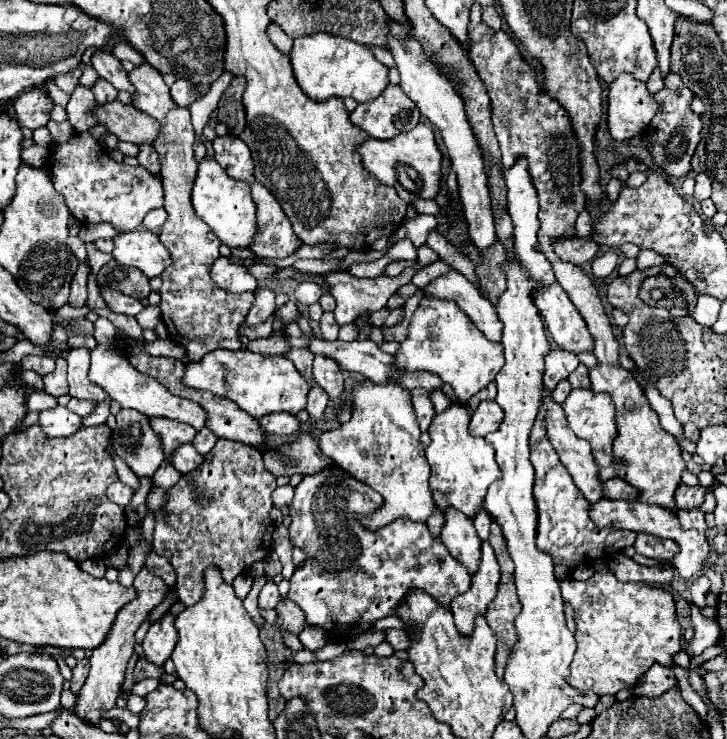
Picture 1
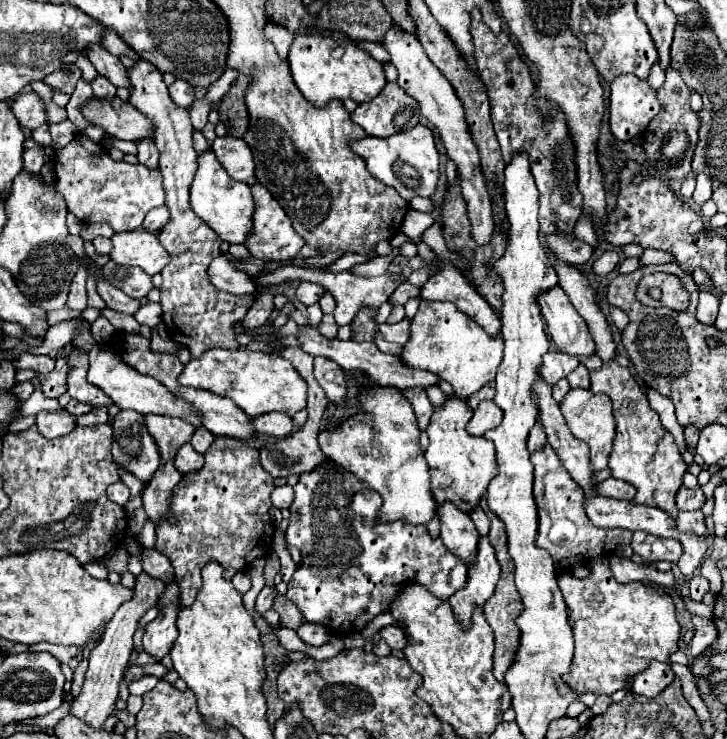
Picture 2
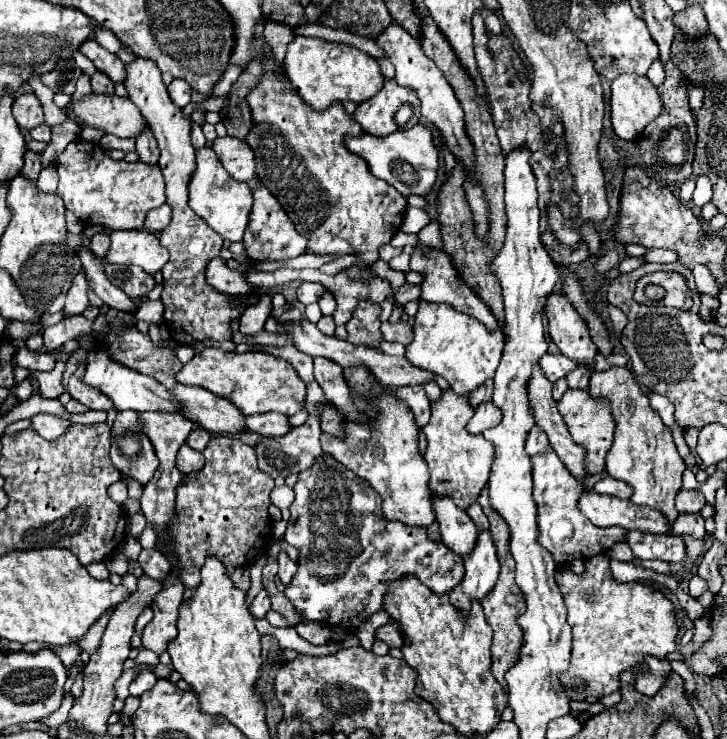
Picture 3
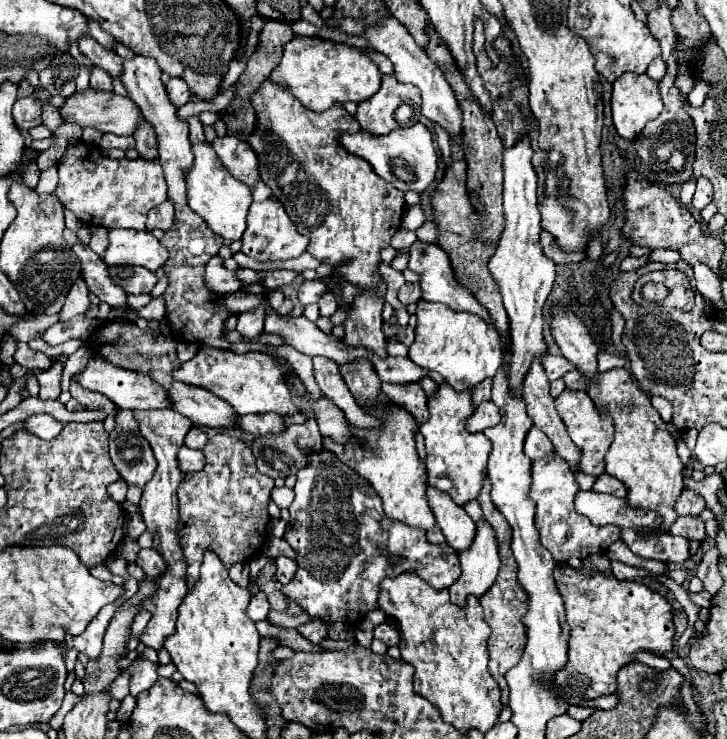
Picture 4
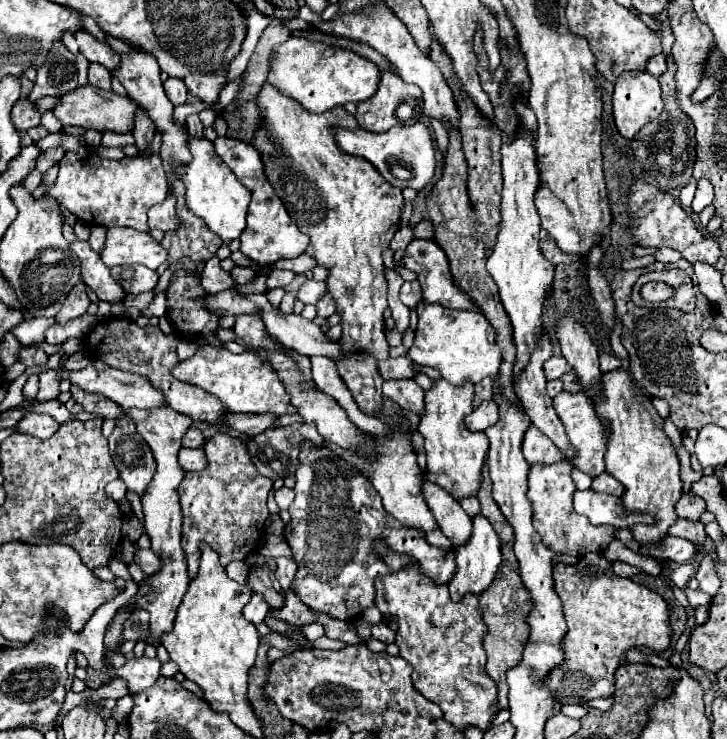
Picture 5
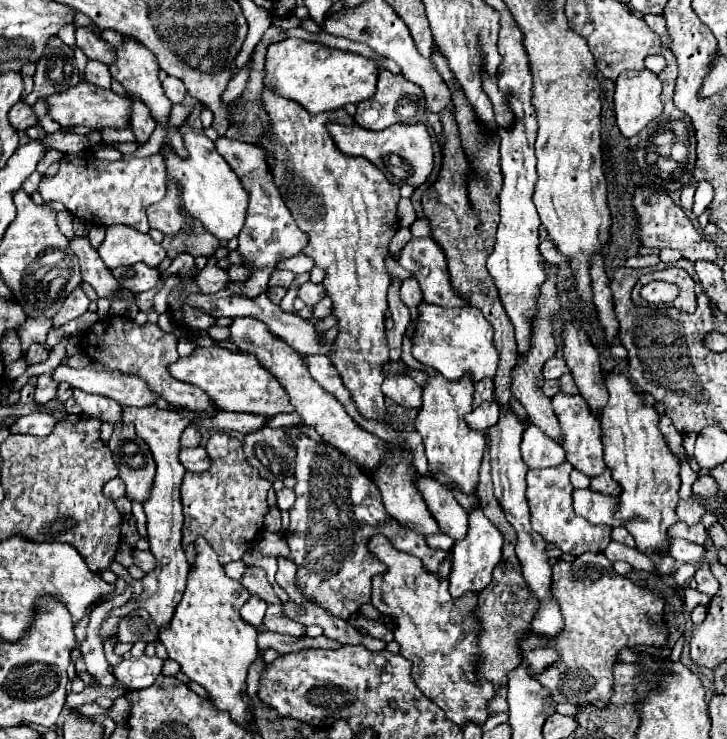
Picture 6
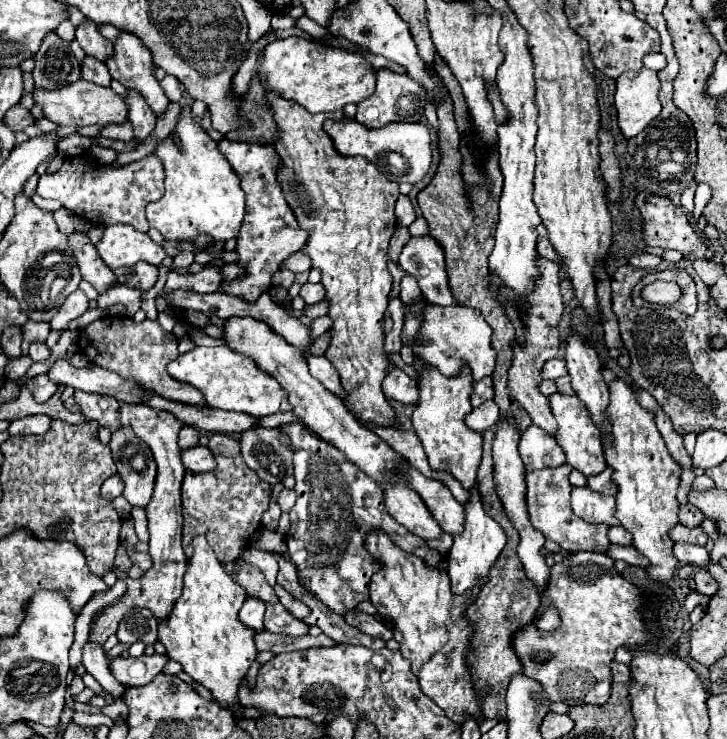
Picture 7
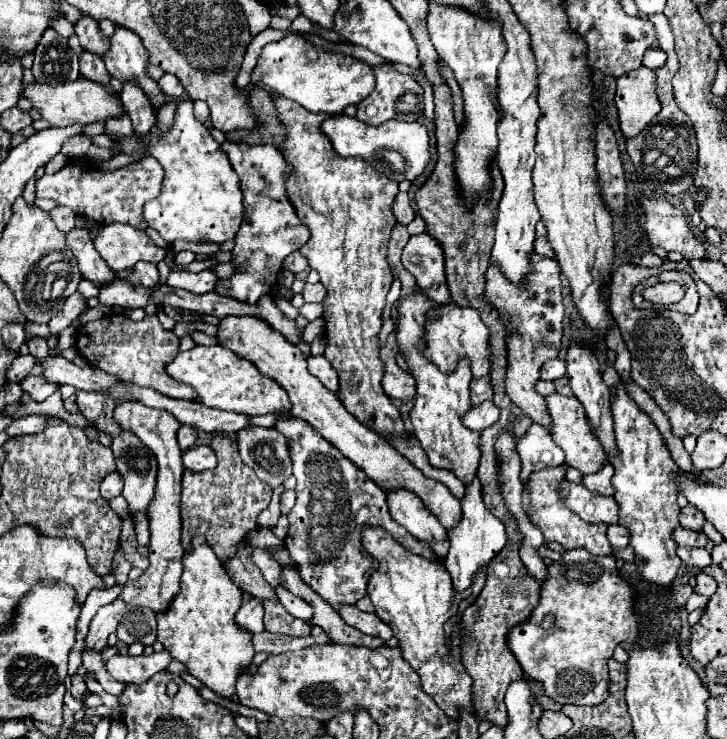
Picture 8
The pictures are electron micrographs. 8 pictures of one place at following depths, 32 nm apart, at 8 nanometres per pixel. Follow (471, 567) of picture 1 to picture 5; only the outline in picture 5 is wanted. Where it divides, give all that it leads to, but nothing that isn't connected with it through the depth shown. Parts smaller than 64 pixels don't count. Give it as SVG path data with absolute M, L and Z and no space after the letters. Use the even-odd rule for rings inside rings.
M430 480L422 482L422 494L440 530L452 540L452 546L464 544L472 532L472 520L454 500L454 496Z

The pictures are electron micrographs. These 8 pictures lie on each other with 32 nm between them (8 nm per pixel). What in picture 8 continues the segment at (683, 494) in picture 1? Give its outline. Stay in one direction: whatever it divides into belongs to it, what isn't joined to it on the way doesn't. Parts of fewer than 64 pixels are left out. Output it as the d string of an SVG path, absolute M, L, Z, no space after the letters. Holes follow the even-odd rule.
M688 504L686 508L680 510L680 526L682 526L682 528L694 530L694 532L702 532L704 522L706 522L704 514L702 514L698 508L694 508L692 504Z

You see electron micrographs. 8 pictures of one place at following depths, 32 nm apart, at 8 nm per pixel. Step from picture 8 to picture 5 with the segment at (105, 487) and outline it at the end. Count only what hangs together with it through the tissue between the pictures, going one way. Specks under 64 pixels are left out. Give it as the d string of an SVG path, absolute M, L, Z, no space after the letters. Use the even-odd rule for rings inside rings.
M120 478L112 480L110 484L106 484L106 496L112 498L112 500L122 500L126 496L126 488L124 488L124 482Z

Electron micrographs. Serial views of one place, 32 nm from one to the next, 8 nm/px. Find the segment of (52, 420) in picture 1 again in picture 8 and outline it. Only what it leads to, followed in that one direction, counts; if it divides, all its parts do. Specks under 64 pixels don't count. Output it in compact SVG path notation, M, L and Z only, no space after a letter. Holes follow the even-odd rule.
M32 414L32 416L24 416L24 418L14 420L4 432L10 438L14 438L14 436L24 436L24 434L38 434L44 430L44 426L46 426L46 418Z

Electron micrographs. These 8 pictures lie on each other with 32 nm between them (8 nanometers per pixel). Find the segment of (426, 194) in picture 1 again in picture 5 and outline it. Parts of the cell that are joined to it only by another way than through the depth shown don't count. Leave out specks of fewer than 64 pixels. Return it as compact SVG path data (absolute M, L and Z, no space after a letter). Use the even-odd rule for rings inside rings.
M416 122L412 126L396 124L396 128L390 128L388 132L368 132L368 130L362 130L362 128L356 128L356 130L332 128L332 130L334 130L334 138L336 138L338 146L346 154L362 156L368 162L372 162L374 168L380 174L384 174L384 178L390 184L394 184L396 188L420 190L434 176L434 168L436 168L434 146L432 146L432 138L430 138L428 128L422 122Z

